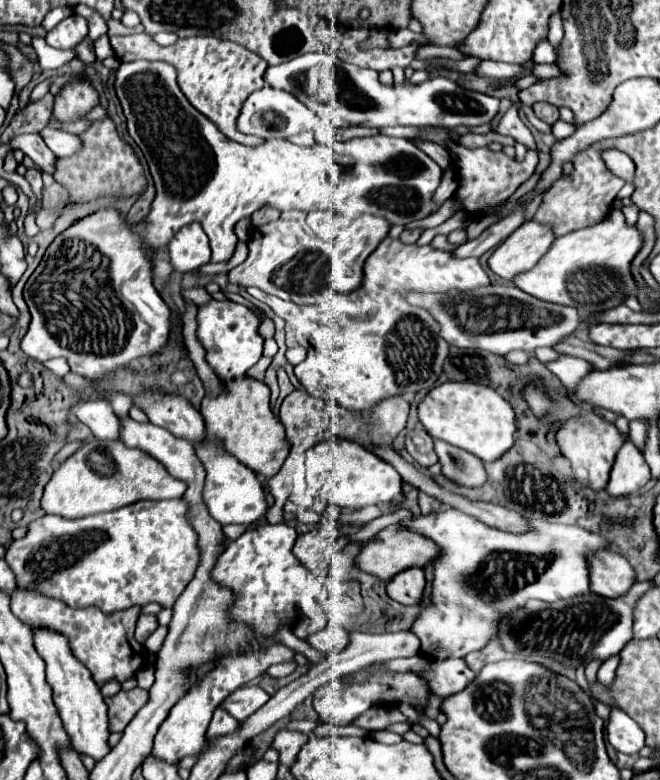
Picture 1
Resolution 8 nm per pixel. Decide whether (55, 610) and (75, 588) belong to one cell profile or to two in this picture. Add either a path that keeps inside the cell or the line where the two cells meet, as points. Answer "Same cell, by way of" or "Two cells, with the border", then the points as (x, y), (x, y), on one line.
Two cells, with the border (24, 587), (36, 589), (36, 592), (42, 593), (44, 596), (60, 599), (64, 601), (64, 604), (75, 609), (96, 606), (101, 611), (107, 613)

